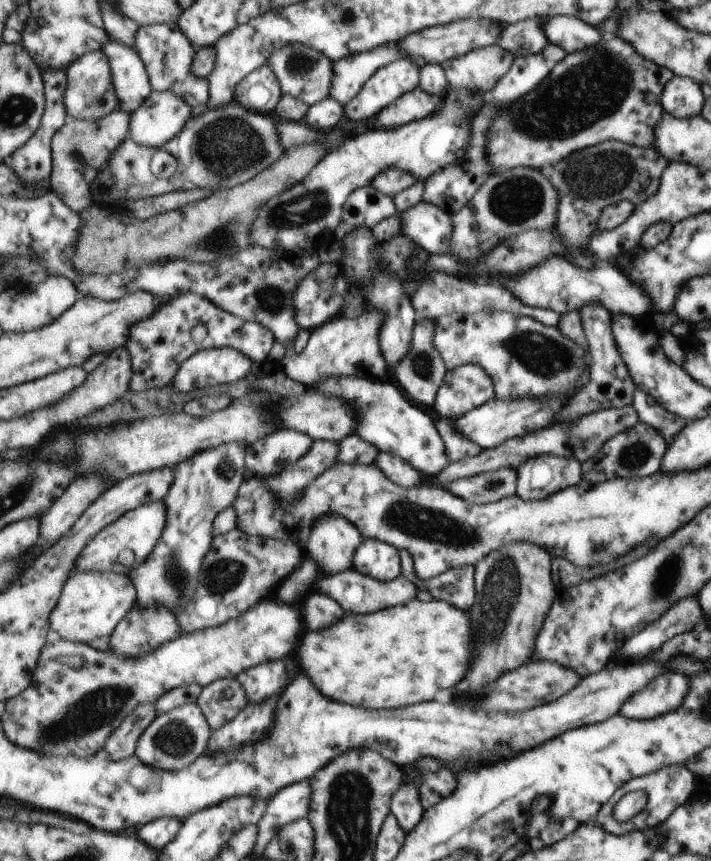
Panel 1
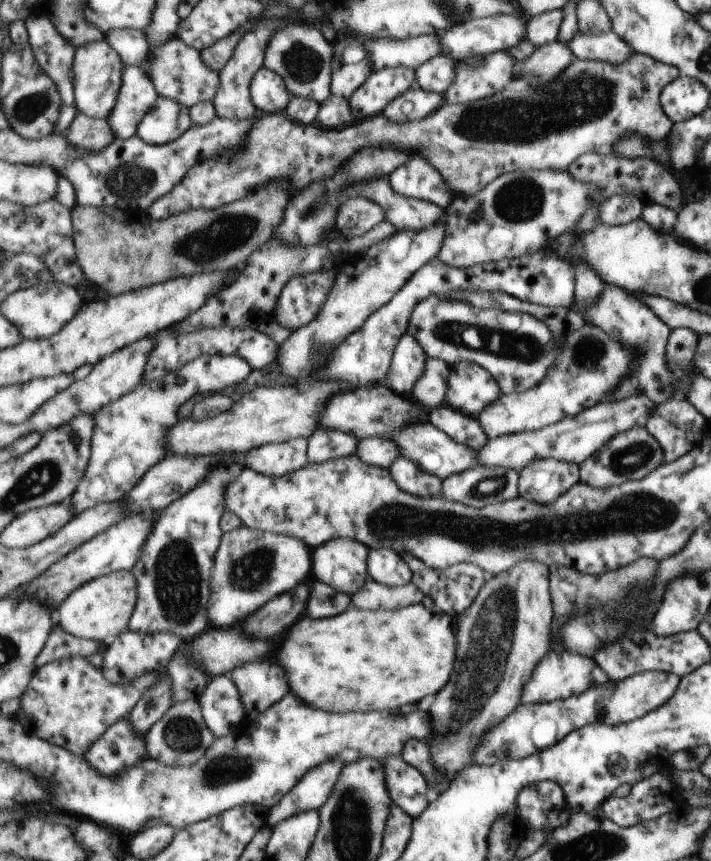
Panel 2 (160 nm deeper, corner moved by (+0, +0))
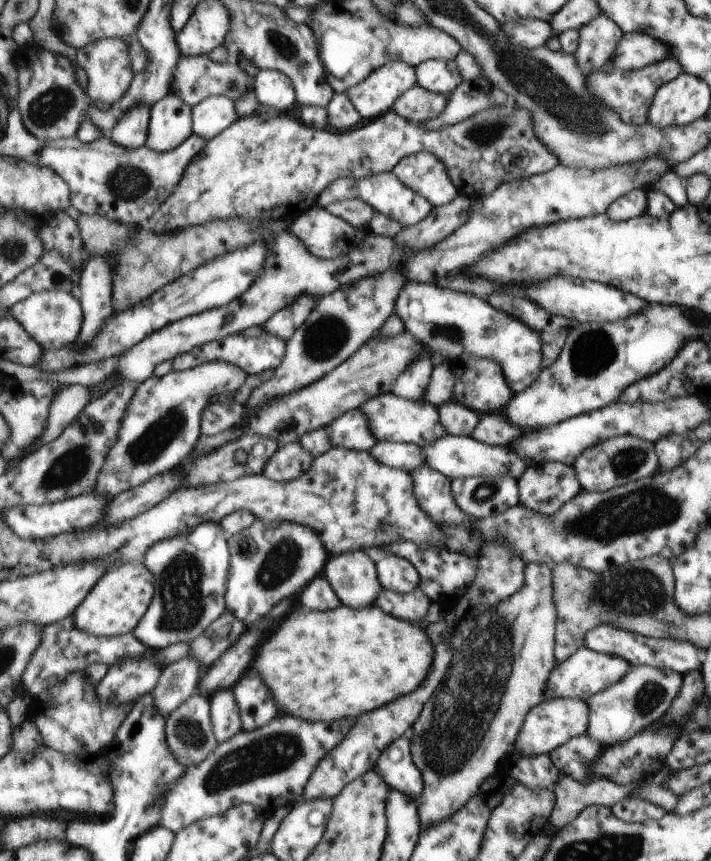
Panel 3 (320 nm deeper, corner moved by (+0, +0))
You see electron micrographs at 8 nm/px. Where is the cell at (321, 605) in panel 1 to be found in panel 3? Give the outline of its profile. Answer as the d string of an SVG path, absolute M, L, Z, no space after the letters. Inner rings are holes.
M321 575L311 581L305 590L302 590L301 594L299 594L298 606L301 606L301 604L305 608L309 608L309 610L333 610L342 604L342 599L339 598L339 595L335 592L334 586L328 581L328 578Z

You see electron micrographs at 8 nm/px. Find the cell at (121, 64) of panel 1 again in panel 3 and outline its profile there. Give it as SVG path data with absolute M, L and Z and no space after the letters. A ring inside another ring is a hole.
M136 107L125 113L110 138L129 150L145 147L150 129L150 108Z

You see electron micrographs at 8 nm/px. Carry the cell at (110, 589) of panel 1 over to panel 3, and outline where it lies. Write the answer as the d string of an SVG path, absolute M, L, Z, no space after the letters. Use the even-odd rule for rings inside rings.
M144 562L125 563L109 568L82 605L74 612L76 625L98 637L112 637L132 633L150 609L156 593L155 575Z

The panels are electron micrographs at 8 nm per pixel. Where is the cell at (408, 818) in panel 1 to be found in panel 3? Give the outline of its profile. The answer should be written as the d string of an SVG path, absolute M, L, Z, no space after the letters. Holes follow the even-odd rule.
M401 737L388 745L373 770L379 773L391 788L408 794L416 801L422 797L425 782L419 767L415 766L409 739Z

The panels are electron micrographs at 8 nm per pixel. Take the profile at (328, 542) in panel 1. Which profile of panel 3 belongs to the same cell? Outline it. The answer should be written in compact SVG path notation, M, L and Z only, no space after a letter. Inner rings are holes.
M363 549L332 556L322 576L327 577L334 586L342 604L354 609L375 607L379 595L385 590L379 578L377 559Z

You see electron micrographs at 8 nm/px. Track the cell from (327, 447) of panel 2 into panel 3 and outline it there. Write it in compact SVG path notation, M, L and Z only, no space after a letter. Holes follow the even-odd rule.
M355 409L335 419L328 427L334 447L347 447L351 450L371 451L379 442L372 429L367 413Z

